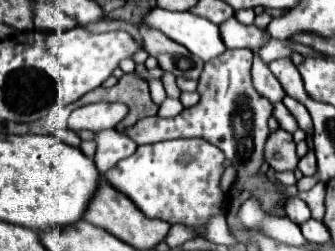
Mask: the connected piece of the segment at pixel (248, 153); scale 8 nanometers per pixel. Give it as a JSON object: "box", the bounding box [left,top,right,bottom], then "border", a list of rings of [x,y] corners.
{"box":[126,48,288,212],"border":[[[242,48],[242,50],[226,50],[226,54],[222,54],[222,58],[216,58],[214,62],[204,64],[202,76],[198,80],[198,90],[204,90],[204,96],[200,98],[200,102],[192,108],[184,108],[178,116],[174,118],[162,118],[162,116],[148,116],[142,118],[138,124],[134,124],[130,130],[126,130],[126,134],[130,138],[134,138],[136,144],[154,144],[154,142],[162,142],[162,140],[172,140],[172,138],[204,138],[210,144],[218,146],[224,154],[226,160],[234,166],[236,170],[236,184],[250,192],[252,198],[258,198],[260,206],[264,212],[270,210],[282,210],[284,202],[288,200],[286,194],[282,194],[276,186],[276,182],[268,180],[268,176],[260,170],[264,164],[264,144],[270,136],[268,130],[268,118],[272,116],[272,104],[270,100],[266,100],[264,96],[260,96],[250,80],[250,68],[252,68],[252,52]]]}

